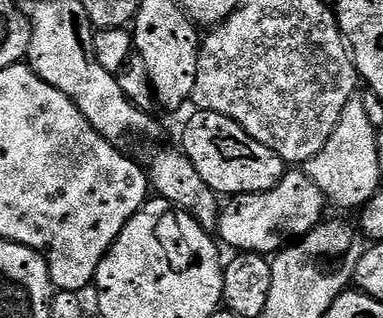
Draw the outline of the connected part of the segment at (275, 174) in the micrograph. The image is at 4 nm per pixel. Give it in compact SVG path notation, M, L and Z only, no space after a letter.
M202 110L192 113L183 128L181 151L187 155L189 162L193 162L193 166L197 166L197 174L201 174L201 178L205 178L207 185L220 197L268 192L281 182L285 171L283 159L273 154L269 146L261 146L261 142L233 122L233 118Z

